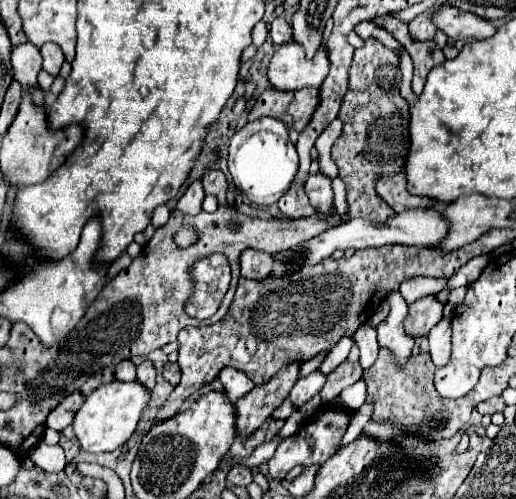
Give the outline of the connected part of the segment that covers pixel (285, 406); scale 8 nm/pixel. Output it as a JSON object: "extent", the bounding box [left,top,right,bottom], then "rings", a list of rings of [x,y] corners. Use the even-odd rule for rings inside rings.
{"extent":[270,398,294,420],"rings":[[[286,398],[274,412],[272,412],[272,416],[270,418],[274,418],[274,420],[286,420],[290,414],[294,412],[294,406],[292,406],[292,402],[290,402],[290,398]]]}

